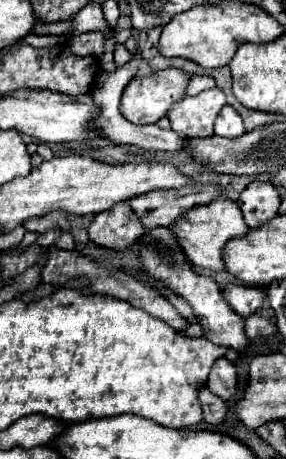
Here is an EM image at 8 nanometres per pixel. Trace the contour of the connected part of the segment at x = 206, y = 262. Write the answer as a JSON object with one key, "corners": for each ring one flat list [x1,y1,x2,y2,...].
{"corners":[[224,197,224,199,214,199,212,203,204,205,204,207,194,207,192,211,188,211,188,215,184,215,184,219,180,219,180,223,172,225,172,229,176,229,176,239,180,243,180,247,184,247,184,253,188,255,190,263,202,269,210,269,210,271,226,271,224,265,224,247,230,239,236,237,244,237,250,227,244,223,242,219,242,211,236,205,236,201]]}

